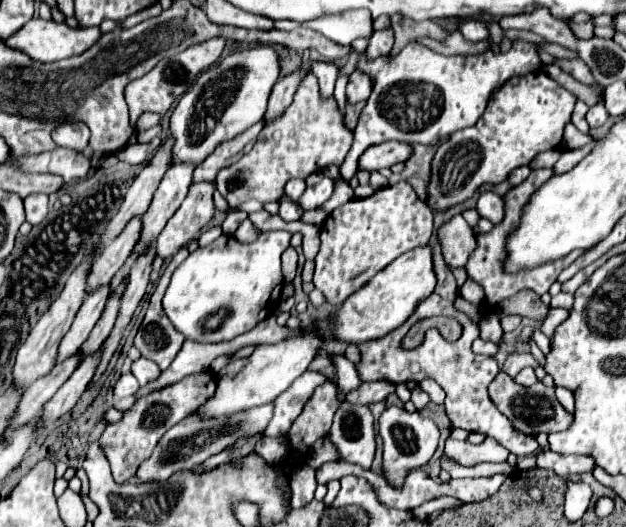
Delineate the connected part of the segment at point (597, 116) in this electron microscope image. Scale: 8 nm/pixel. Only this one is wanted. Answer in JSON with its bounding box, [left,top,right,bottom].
[586,102,608,128]

